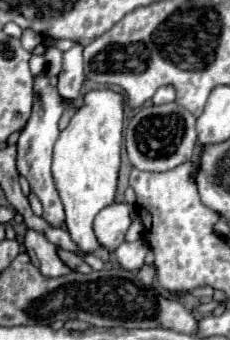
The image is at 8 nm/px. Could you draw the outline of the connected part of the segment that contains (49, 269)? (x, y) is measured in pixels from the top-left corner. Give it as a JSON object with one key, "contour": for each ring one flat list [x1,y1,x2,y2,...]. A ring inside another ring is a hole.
{"contour":[[27,229,25,249,27,249,27,255,31,257,31,263,35,263,35,267,47,277,59,277,59,275,65,275,71,271,59,259,57,247,53,243,49,243,43,233,39,233,35,229]]}

